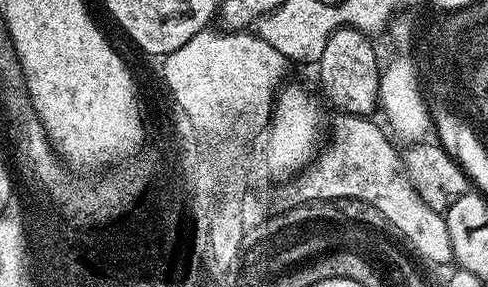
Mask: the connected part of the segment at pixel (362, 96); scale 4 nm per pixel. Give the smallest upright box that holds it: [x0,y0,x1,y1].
[317,27,381,116]

